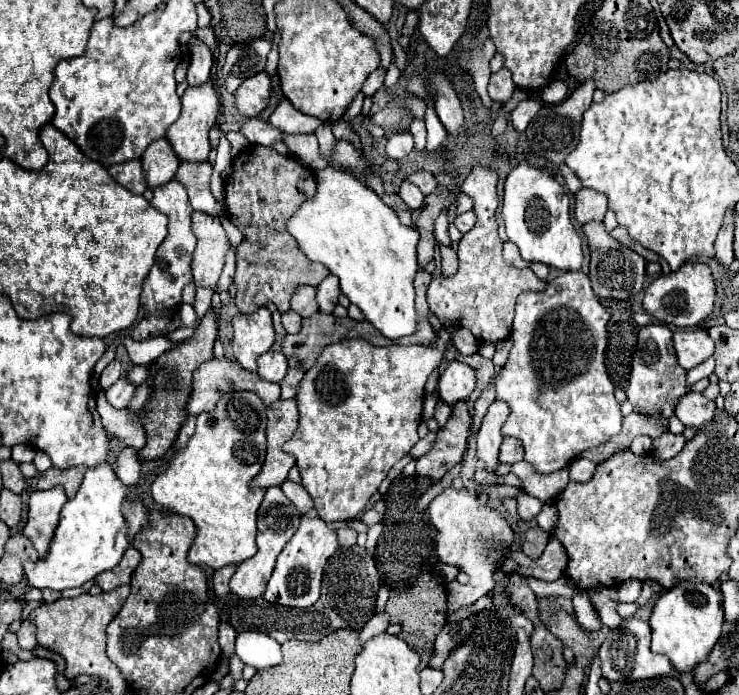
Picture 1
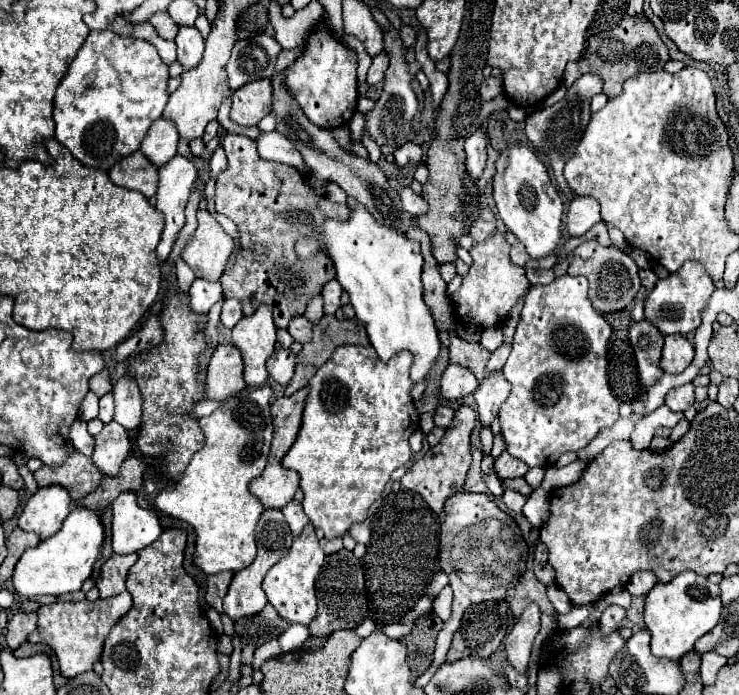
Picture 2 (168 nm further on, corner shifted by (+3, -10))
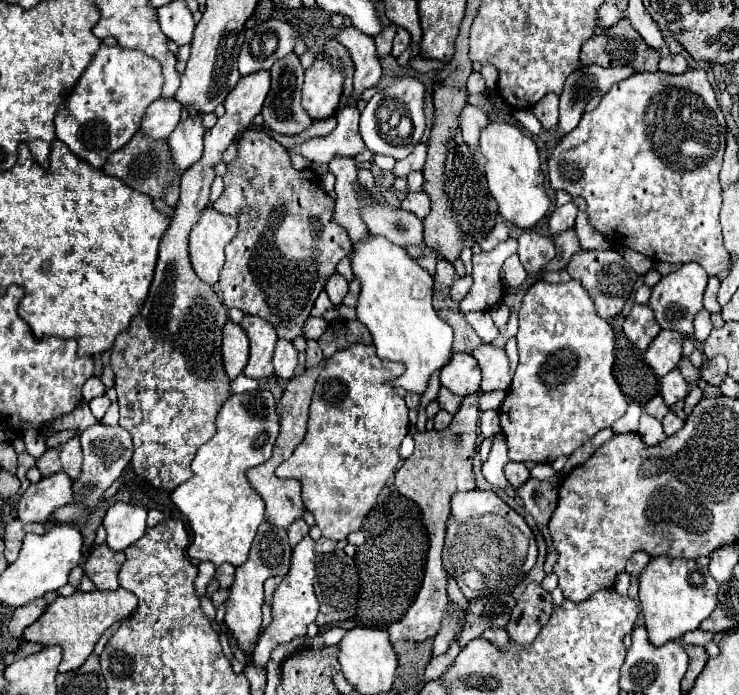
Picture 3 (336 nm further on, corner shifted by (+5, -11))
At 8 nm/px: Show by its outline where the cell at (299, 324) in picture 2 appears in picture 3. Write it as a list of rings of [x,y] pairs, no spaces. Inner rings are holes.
[[[308,318],[306,322],[304,322],[304,332],[302,332],[302,336],[306,338],[306,340],[318,340],[320,336],[322,336],[322,332],[326,330],[326,326],[328,326],[328,322],[324,320],[324,318]]]

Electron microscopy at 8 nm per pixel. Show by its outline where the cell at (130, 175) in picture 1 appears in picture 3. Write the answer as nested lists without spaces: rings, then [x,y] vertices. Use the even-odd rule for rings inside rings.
[[[136,132],[136,136],[118,152],[114,152],[104,168],[102,168],[108,176],[120,178],[126,186],[148,194],[150,198],[160,198],[164,194],[164,188],[168,186],[168,182],[174,176],[174,168],[172,168],[172,160],[170,160],[170,148],[166,142],[156,142],[150,140],[148,136],[144,136],[142,132]]]

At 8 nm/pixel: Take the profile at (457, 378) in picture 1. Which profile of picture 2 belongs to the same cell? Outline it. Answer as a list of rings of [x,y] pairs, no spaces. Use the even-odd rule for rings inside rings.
[[[450,363],[442,375],[442,397],[454,401],[454,399],[464,399],[478,387],[478,379],[474,377],[472,369],[462,367],[458,363]]]

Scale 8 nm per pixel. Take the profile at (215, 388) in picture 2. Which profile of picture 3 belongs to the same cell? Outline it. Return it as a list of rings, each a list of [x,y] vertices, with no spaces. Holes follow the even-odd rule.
[[[228,322],[222,332],[222,360],[230,380],[236,380],[236,376],[242,374],[248,360],[248,338],[234,322]]]

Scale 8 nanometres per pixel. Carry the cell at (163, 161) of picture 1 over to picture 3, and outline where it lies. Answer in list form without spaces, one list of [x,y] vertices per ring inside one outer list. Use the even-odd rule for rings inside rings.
[[[158,98],[148,106],[140,130],[152,140],[158,140],[158,142],[168,140],[168,136],[174,132],[176,124],[180,122],[180,112],[182,112],[182,106],[174,98],[170,100]]]

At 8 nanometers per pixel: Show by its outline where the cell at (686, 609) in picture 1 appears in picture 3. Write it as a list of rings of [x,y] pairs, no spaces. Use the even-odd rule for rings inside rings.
[[[666,556],[652,558],[640,576],[640,610],[652,646],[662,646],[670,640],[680,640],[706,620],[716,608],[718,584],[708,568],[692,560],[670,560]]]

